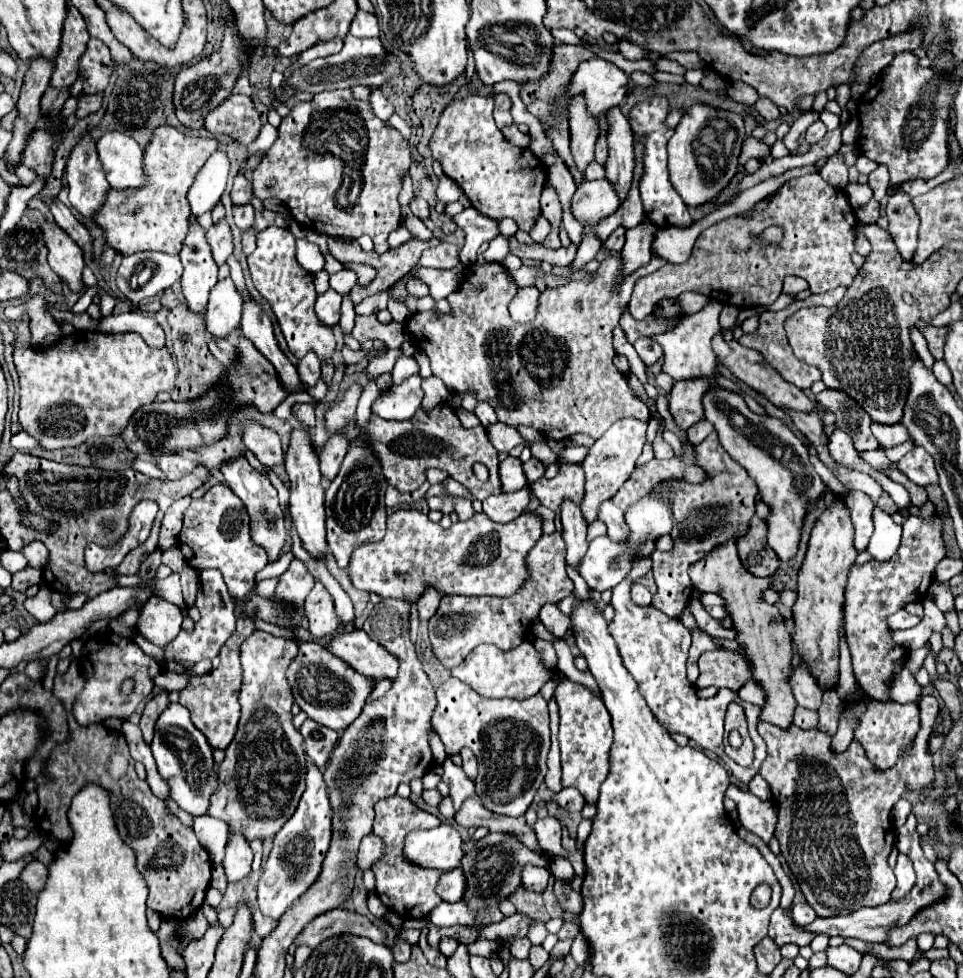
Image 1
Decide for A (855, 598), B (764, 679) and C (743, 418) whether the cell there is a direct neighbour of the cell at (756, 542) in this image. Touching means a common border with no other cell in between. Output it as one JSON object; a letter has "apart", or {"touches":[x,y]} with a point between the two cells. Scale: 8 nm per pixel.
{"A":"apart","B":{"touches":[745,566]},"C":{"touches":[766,539]}}

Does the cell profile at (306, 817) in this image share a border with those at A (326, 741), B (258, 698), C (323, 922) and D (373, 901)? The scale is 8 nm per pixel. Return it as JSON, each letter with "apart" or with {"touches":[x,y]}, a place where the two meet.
{"A":{"touches":[315,763]},"B":{"touches":[299,800]},"C":"apart","D":"apart"}

